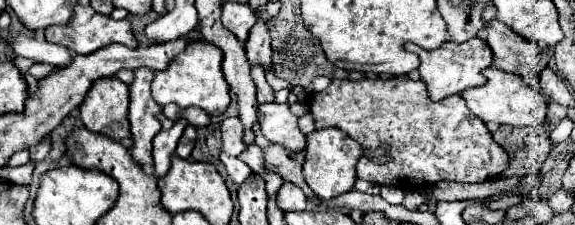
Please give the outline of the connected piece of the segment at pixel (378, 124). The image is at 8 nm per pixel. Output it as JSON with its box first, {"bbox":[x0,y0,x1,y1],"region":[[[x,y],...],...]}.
{"bbox":[308,77,508,189],"region":[[[390,77],[390,79],[334,79],[328,89],[316,93],[308,101],[308,109],[316,119],[316,129],[338,127],[346,131],[362,149],[372,149],[380,143],[390,145],[390,161],[386,165],[378,165],[368,157],[360,157],[356,171],[358,177],[376,185],[392,185],[400,189],[422,187],[422,185],[436,185],[438,181],[460,181],[460,183],[480,183],[498,177],[508,167],[506,151],[494,143],[486,125],[472,115],[460,95],[450,95],[442,101],[430,101],[426,93],[424,81],[412,81],[406,77]]]}

